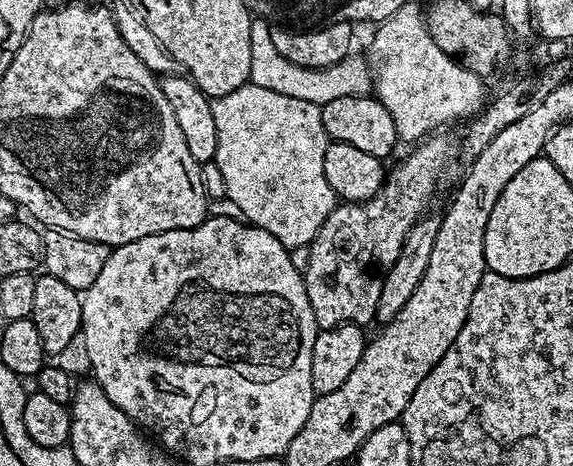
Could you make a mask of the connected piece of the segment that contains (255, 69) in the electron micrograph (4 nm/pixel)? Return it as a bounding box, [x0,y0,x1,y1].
[250,18,373,105]

